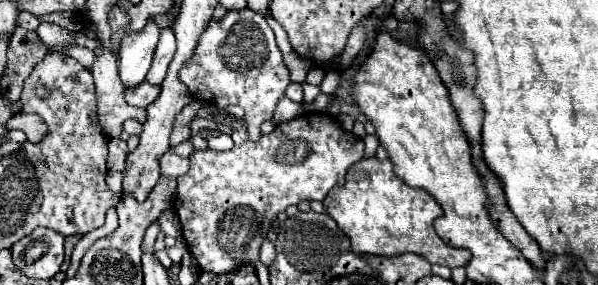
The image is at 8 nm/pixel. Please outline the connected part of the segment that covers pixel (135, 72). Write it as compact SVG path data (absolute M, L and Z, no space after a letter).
M150 17L148 25L130 37L124 37L118 51L118 71L124 87L136 87L140 81L146 79L146 73L152 63L154 49L160 39L160 27Z

